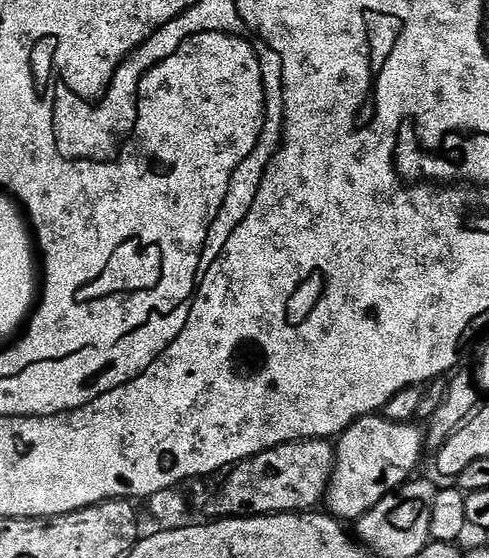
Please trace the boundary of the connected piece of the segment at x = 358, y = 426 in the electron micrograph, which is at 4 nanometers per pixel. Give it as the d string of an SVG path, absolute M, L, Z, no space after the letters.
M380 413L352 422L335 442L335 465L323 499L328 513L338 520L362 518L383 496L414 477L421 453L426 453L425 430L413 422L392 422Z

